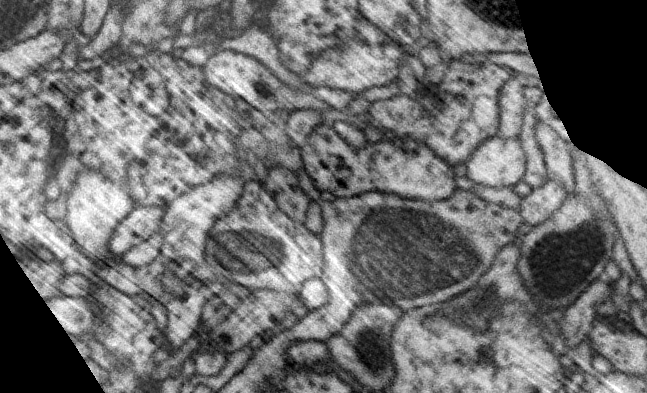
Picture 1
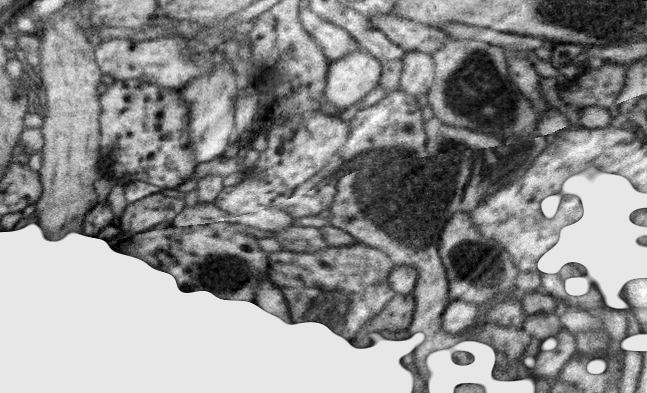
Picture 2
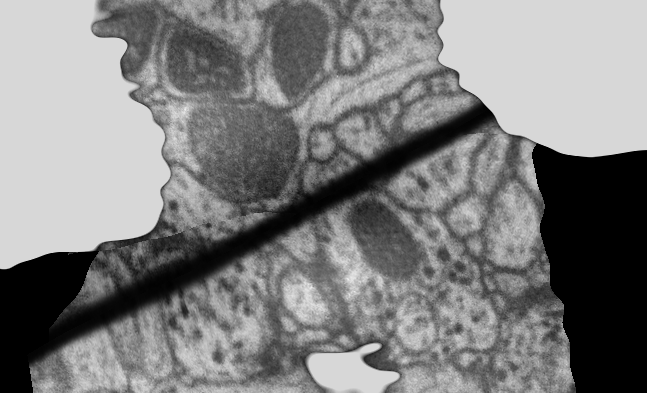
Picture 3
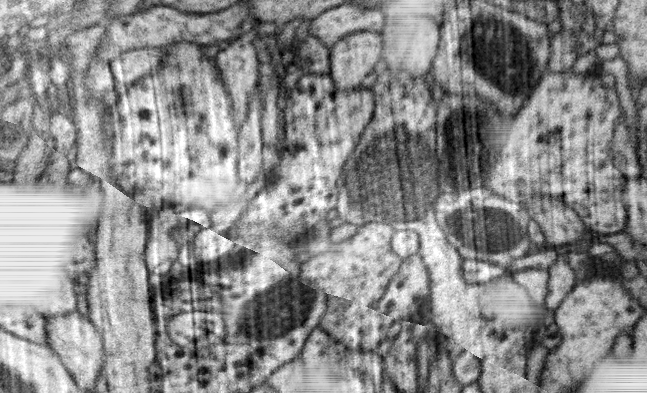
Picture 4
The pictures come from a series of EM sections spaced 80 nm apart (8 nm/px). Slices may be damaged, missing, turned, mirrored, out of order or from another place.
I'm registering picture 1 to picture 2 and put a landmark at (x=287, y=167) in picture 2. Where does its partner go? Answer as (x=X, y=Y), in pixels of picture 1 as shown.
(x=389, y=169)

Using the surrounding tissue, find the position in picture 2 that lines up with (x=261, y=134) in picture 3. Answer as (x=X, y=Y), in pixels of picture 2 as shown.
(x=427, y=212)

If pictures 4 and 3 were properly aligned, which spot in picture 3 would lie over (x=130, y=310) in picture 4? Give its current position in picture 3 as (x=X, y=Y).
(x=402, y=386)

